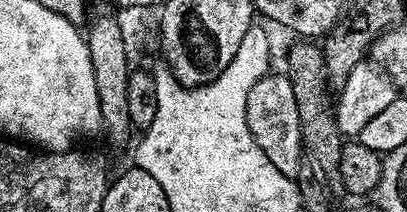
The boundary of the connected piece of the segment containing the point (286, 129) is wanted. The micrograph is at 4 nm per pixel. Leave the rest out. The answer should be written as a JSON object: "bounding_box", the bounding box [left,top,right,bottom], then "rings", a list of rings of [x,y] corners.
{"bounding_box":[246,74,300,177],"rings":[[[267,74],[256,82],[256,86],[252,86],[252,90],[248,90],[246,121],[252,138],[256,138],[256,146],[264,150],[268,162],[272,162],[272,166],[276,166],[276,170],[285,176],[297,177],[300,171],[300,117],[292,82],[286,74]]]}

